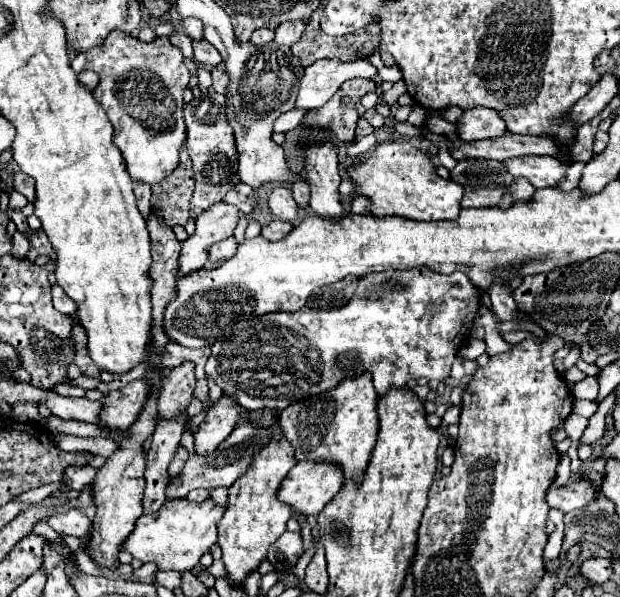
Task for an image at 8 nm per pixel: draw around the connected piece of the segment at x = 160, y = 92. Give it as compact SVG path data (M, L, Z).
M114 29L106 37L104 45L100 45L100 49L78 53L72 59L72 69L76 73L90 69L100 77L100 83L96 85L92 95L104 107L110 123L114 125L114 145L122 151L130 177L134 181L148 183L148 185L154 185L166 179L176 169L180 147L186 141L186 125L184 125L184 115L182 115L182 107L184 107L182 93L190 81L188 69L184 65L184 57L180 49L170 43L170 37L158 37L152 43L142 43Z

